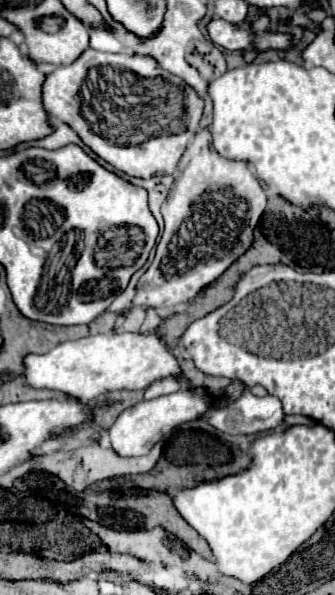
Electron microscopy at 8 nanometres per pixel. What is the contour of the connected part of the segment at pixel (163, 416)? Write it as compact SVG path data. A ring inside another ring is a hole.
M179 390L179 392L173 392L173 394L167 394L167 396L159 396L155 400L143 400L127 410L123 410L119 414L119 418L115 420L115 424L109 428L109 434L111 434L111 448L119 454L119 456L125 456L125 458L131 458L131 456L143 456L147 454L165 434L169 434L173 428L185 424L185 422L191 422L199 416L205 414L207 410L207 400L203 396L203 390L195 390L195 392L189 392L189 390Z

